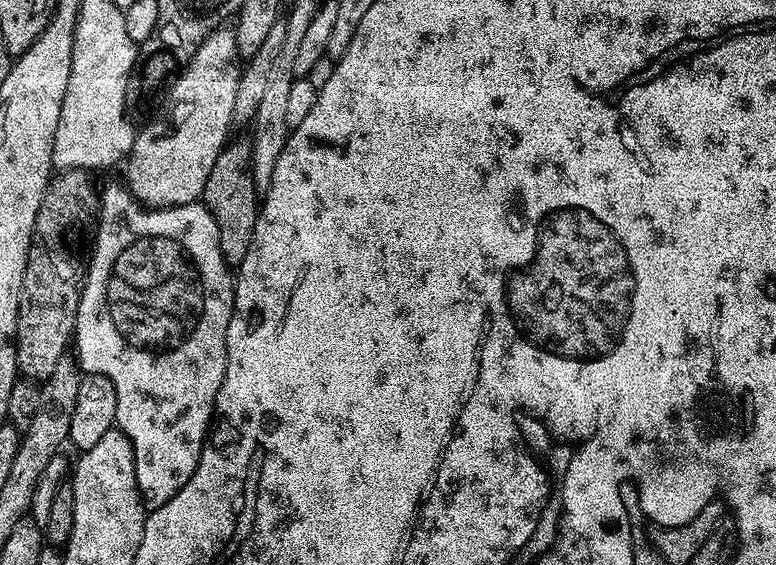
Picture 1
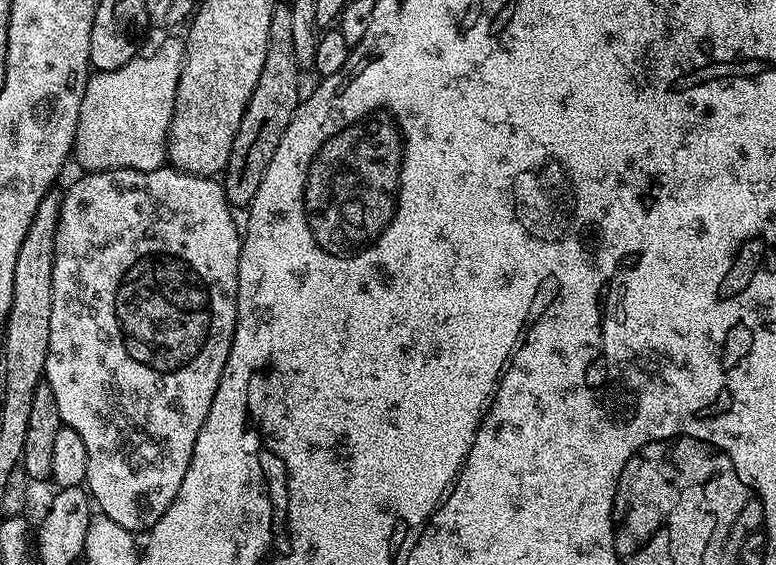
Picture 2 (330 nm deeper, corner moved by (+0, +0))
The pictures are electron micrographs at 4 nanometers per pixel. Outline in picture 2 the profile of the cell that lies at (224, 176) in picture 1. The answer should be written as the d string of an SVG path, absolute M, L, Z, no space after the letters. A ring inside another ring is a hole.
M280 2L277 3L274 14L270 14L266 62L262 66L262 74L258 74L258 86L254 86L254 94L250 94L250 102L242 114L242 122L232 143L228 165L222 173L224 197L236 210L247 209L254 194L258 194L262 174L266 174L266 166L270 166L274 150L278 150L278 142L282 142L282 134L286 134L286 126L290 126L290 118L302 99L299 80L302 68L297 64L294 54L294 33L290 31L291 13L291 7Z

